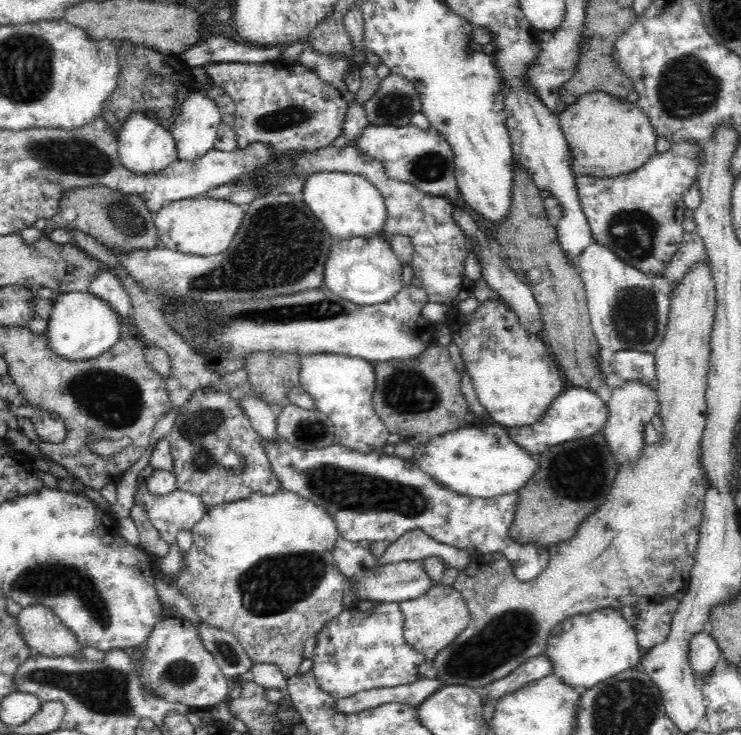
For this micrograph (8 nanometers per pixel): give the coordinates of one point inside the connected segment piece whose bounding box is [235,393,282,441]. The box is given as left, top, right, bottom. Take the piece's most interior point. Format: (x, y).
(263, 417)

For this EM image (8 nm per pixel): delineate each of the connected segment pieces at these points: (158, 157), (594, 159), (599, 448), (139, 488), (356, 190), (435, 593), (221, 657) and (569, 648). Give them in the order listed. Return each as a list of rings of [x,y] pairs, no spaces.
[[[130,112],[121,126],[117,136],[118,161],[136,174],[149,174],[150,171],[160,171],[177,162],[179,148],[176,147],[175,137],[165,130],[154,116],[148,112]]]
[[[604,91],[587,93],[568,105],[558,118],[571,148],[575,178],[580,175],[628,174],[644,166],[656,154],[658,135],[647,112],[626,98],[620,99]]]
[[[603,429],[586,438],[560,442],[559,445],[548,447],[548,450],[537,456],[537,468],[533,472],[532,478],[528,480],[528,484],[519,490],[519,504],[510,528],[510,535],[524,544],[534,542],[546,547],[571,539],[578,533],[580,524],[607,500],[618,471],[616,454],[607,445]]]
[[[139,483],[136,486],[134,502],[143,504],[150,524],[169,545],[177,542],[176,534],[180,530],[190,531],[207,512],[199,495],[176,489],[161,497],[150,493],[147,485]]]
[[[344,171],[314,172],[302,189],[303,201],[332,236],[338,238],[384,236],[387,225],[387,207],[383,195],[366,178]]]
[[[437,582],[424,596],[414,600],[398,603],[404,617],[405,643],[420,653],[428,663],[440,652],[452,644],[459,635],[468,627],[469,609],[462,594],[451,586]]]
[[[206,623],[196,626],[198,637],[204,649],[211,652],[227,677],[247,677],[253,661],[240,645],[240,642],[230,633],[216,629]]]
[[[602,607],[560,622],[551,633],[544,653],[551,662],[554,675],[559,675],[563,682],[580,687],[580,690],[586,690],[616,674],[635,669],[644,652],[635,626],[624,617],[624,612]]]

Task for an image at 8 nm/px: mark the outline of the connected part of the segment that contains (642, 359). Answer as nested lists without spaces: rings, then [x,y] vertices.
[[[618,350],[611,359],[612,374],[617,381],[639,379],[650,381],[656,387],[655,356],[653,352]]]

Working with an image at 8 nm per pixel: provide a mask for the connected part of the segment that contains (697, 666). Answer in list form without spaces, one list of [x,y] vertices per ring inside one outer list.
[[[708,630],[692,638],[691,651],[688,656],[695,675],[703,677],[711,673],[712,668],[718,662],[719,654],[720,648],[710,637]]]

